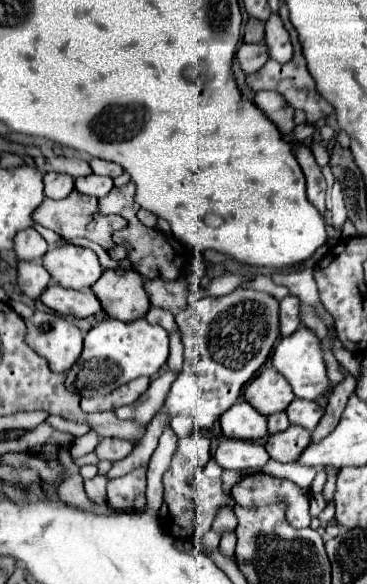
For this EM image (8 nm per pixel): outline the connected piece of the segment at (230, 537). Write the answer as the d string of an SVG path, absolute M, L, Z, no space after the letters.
M231 532L231 534L223 534L223 536L221 536L221 544L219 544L219 552L221 552L223 556L227 556L227 558L233 558L235 542L237 542L237 538L235 538L233 532Z

